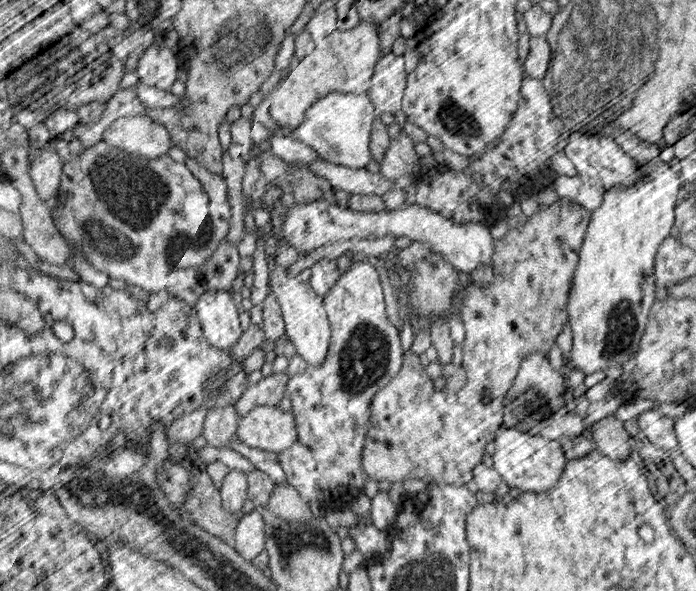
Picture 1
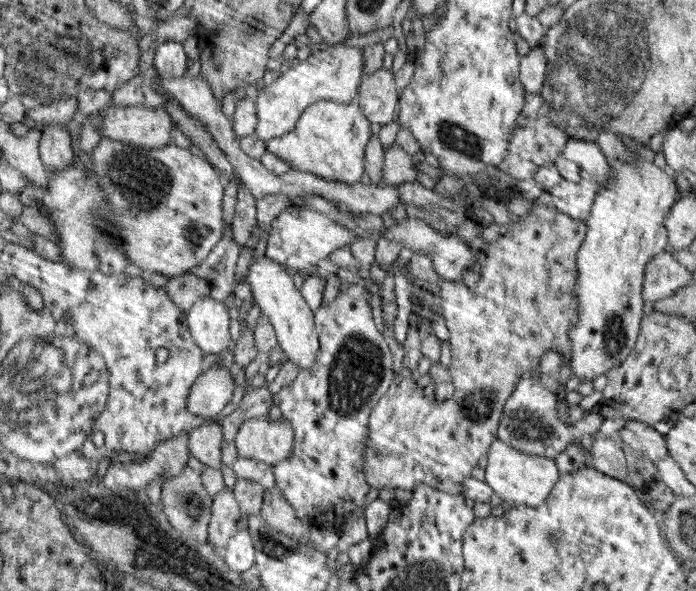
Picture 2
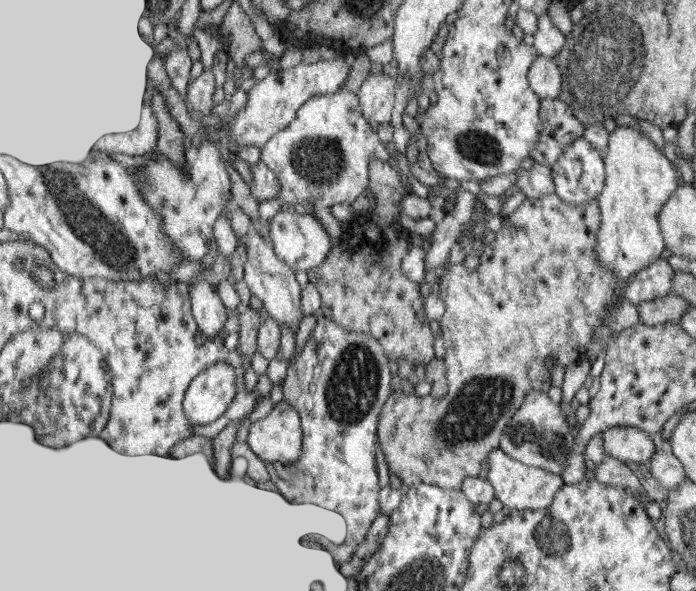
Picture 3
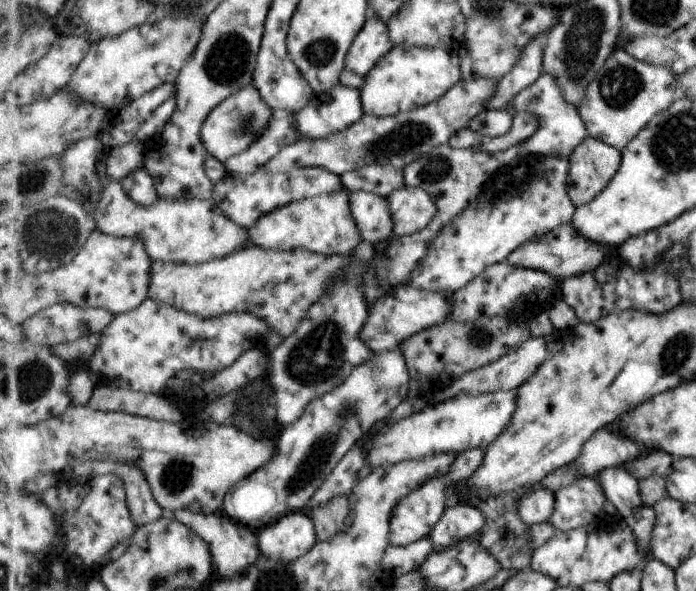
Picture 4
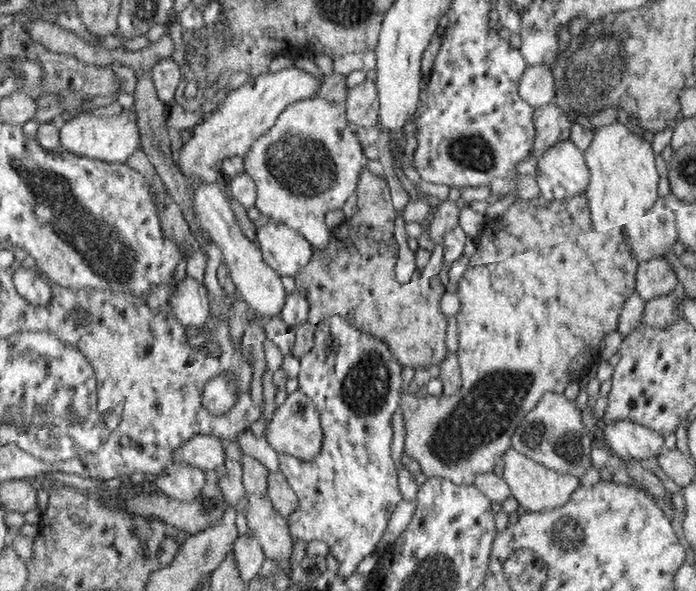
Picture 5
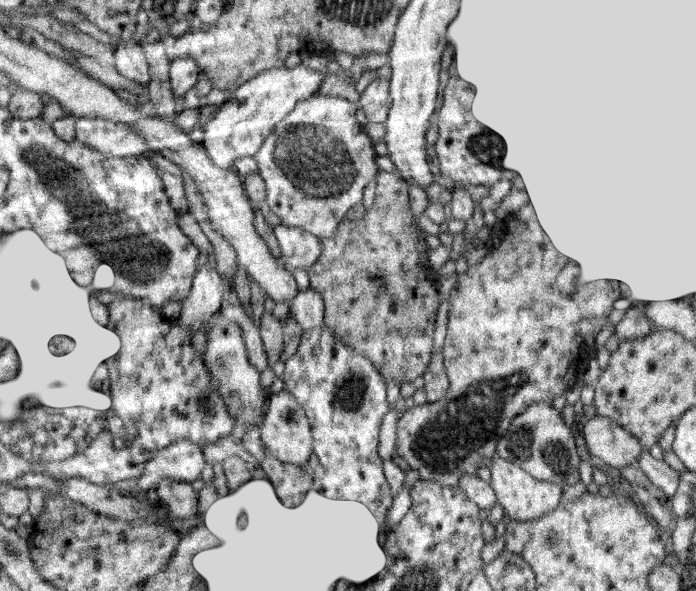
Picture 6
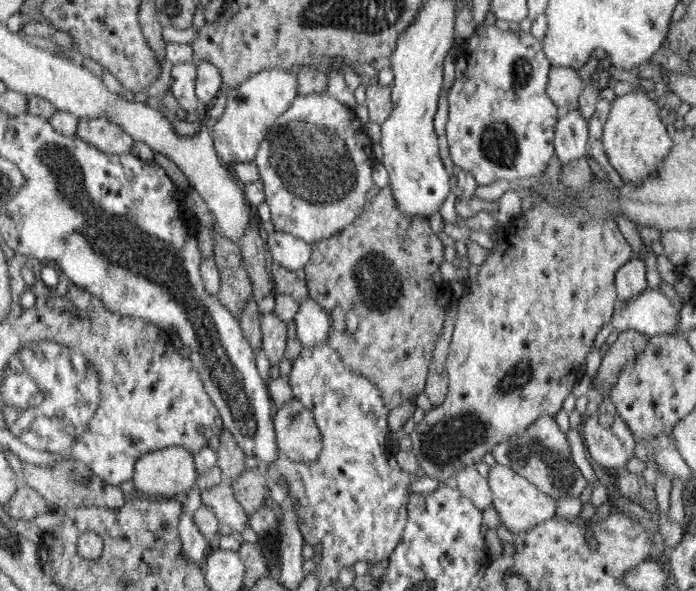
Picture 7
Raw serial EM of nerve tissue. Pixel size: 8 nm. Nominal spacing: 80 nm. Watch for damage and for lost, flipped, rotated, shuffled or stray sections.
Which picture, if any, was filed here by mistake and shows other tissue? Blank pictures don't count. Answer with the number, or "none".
4

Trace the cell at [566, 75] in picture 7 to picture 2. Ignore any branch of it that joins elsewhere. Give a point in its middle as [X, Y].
[533, 70]

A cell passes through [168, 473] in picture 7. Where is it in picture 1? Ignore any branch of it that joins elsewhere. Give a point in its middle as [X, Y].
[220, 424]

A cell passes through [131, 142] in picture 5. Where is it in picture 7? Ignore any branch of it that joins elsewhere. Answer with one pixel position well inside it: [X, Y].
[109, 138]

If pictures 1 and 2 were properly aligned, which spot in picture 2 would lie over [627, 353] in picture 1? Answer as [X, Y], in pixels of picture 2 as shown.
[619, 365]

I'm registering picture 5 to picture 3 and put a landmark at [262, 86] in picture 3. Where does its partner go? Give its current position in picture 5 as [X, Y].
[248, 91]

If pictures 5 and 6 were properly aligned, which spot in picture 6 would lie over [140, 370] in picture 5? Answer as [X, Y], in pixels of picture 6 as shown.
[154, 365]

